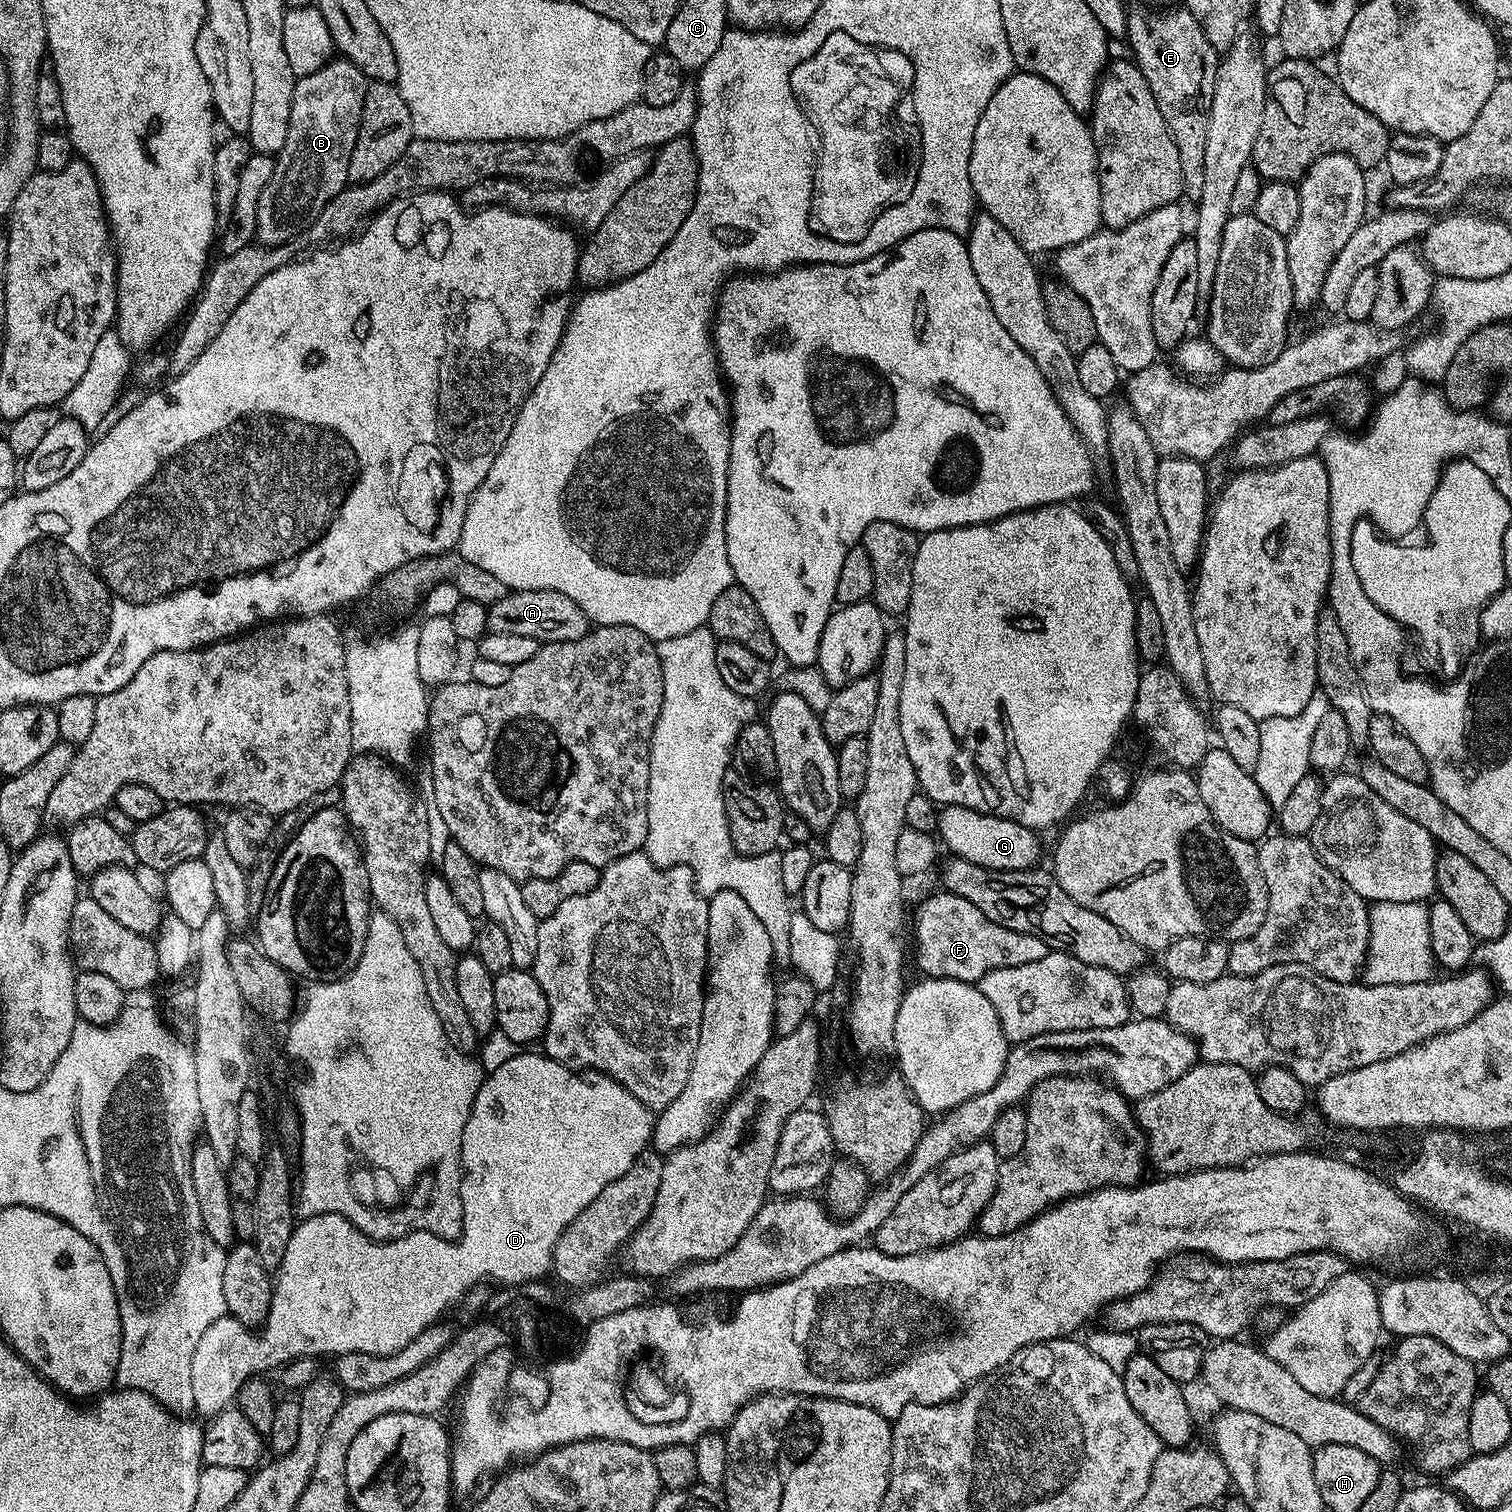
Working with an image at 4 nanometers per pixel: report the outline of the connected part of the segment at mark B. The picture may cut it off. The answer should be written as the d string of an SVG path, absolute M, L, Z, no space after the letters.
M333 58L322 66L322 70L314 70L314 74L301 76L297 79L294 98L290 106L290 130L286 130L286 146L282 146L282 150L275 157L276 165L274 166L274 174L270 174L270 182L266 182L266 190L262 190L262 198L258 198L256 240L261 245L286 244L289 240L293 240L295 236L299 236L304 229L316 221L318 214L326 206L326 202L333 200L349 183L348 167L350 166L350 154L354 154L354 142L358 142L358 126L362 118L362 102L366 98L366 90L368 89L369 83L370 81L362 74L362 70L358 70L358 66L354 66L354 62L343 58Z

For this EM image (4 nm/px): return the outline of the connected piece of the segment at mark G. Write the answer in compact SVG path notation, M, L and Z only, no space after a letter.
M949 804L939 809L940 826L939 839L949 848L953 857L974 862L974 866L989 868L995 872L1026 872L1037 867L1040 860L1040 840L1033 829L1022 826L1013 820L1003 820L1001 816L990 816L986 812L970 810L966 806L954 806Z

